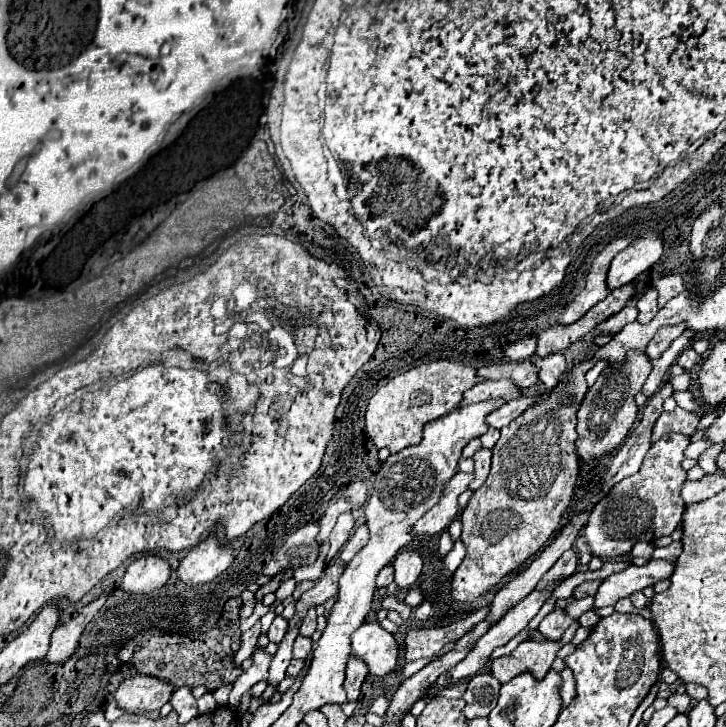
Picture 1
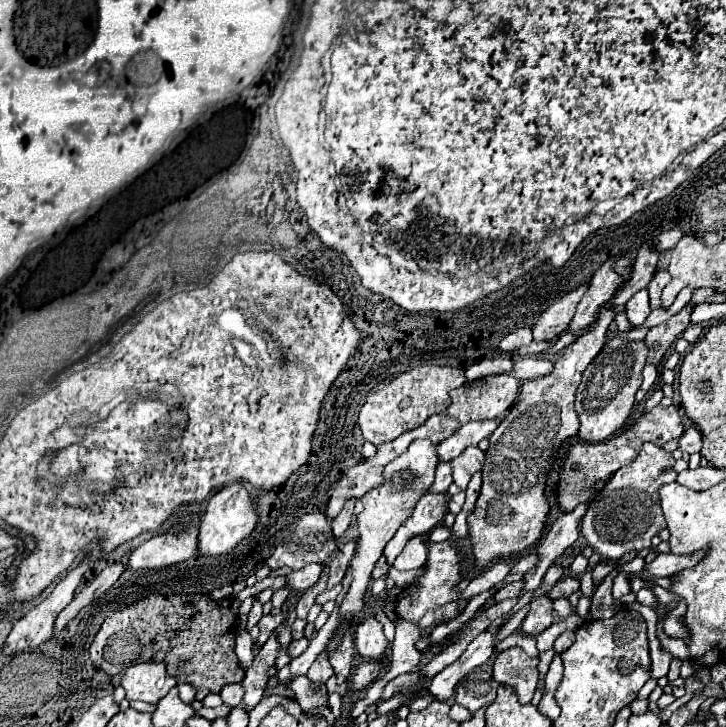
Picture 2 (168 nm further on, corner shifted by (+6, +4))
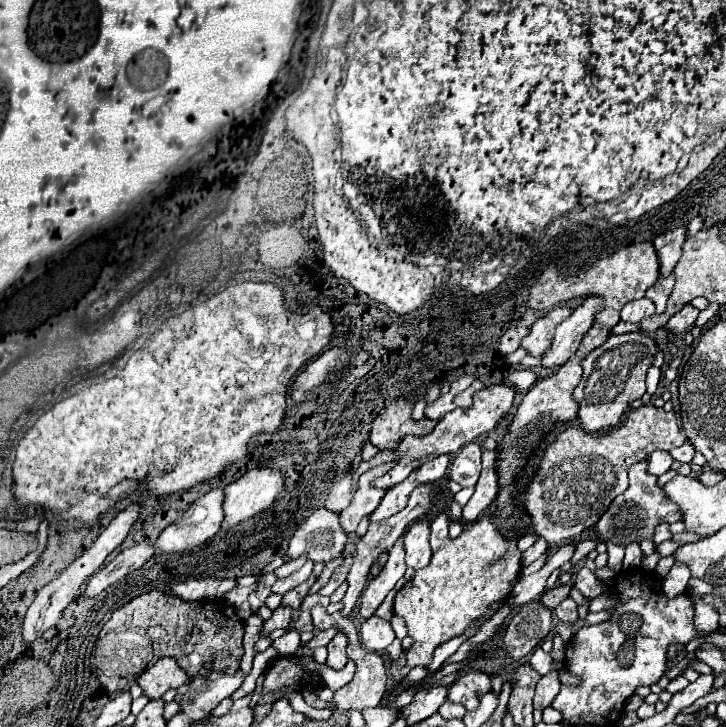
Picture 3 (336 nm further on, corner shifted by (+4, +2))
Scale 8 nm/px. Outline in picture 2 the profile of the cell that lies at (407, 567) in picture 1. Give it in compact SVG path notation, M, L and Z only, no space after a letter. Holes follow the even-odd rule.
M415 536L407 542L407 546L403 548L401 556L397 556L393 566L397 570L417 570L425 566L425 562L427 562L427 544L421 536Z

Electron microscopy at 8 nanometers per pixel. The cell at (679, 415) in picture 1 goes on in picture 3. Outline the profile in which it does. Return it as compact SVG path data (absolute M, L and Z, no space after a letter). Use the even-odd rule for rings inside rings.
M641 406L637 410L629 410L625 420L605 434L587 434L585 430L575 426L565 428L557 434L555 442L547 446L537 476L523 492L523 502L527 512L531 514L535 532L551 544L561 544L563 540L579 536L583 530L595 526L599 516L603 516L603 512L609 508L611 500L627 488L627 472L631 464L645 460L653 450L671 450L675 446L681 446L685 440L687 436L681 432L675 412L665 412L663 408L655 406Z

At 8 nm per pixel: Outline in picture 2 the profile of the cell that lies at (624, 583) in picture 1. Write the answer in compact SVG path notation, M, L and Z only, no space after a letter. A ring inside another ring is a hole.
M705 550L697 552L697 554L689 554L689 556L677 556L677 554L657 554L657 558L645 566L645 574L653 574L653 576L671 576L673 572L681 572L687 568L697 566L701 560L705 558Z

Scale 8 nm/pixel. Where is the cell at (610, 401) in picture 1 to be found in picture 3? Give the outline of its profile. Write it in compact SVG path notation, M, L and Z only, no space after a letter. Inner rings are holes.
M611 334L607 342L583 358L583 378L573 396L579 404L579 420L589 434L603 434L621 422L631 402L645 394L647 368L653 362L657 344L647 334Z

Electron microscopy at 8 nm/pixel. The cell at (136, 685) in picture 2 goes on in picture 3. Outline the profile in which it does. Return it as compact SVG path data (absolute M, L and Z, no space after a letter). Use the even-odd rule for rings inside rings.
M161 658L157 664L147 668L137 678L137 684L141 686L143 694L149 700L157 700L169 688L179 688L185 682L189 682L189 676L177 666L177 662L173 658Z

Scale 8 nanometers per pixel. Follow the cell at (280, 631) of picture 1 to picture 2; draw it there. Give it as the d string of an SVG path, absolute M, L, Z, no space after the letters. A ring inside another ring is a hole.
M267 614L267 616L263 616L261 620L259 620L259 630L261 632L273 632L281 622L285 620L285 616L283 614L277 614L277 616L273 616L273 614Z

